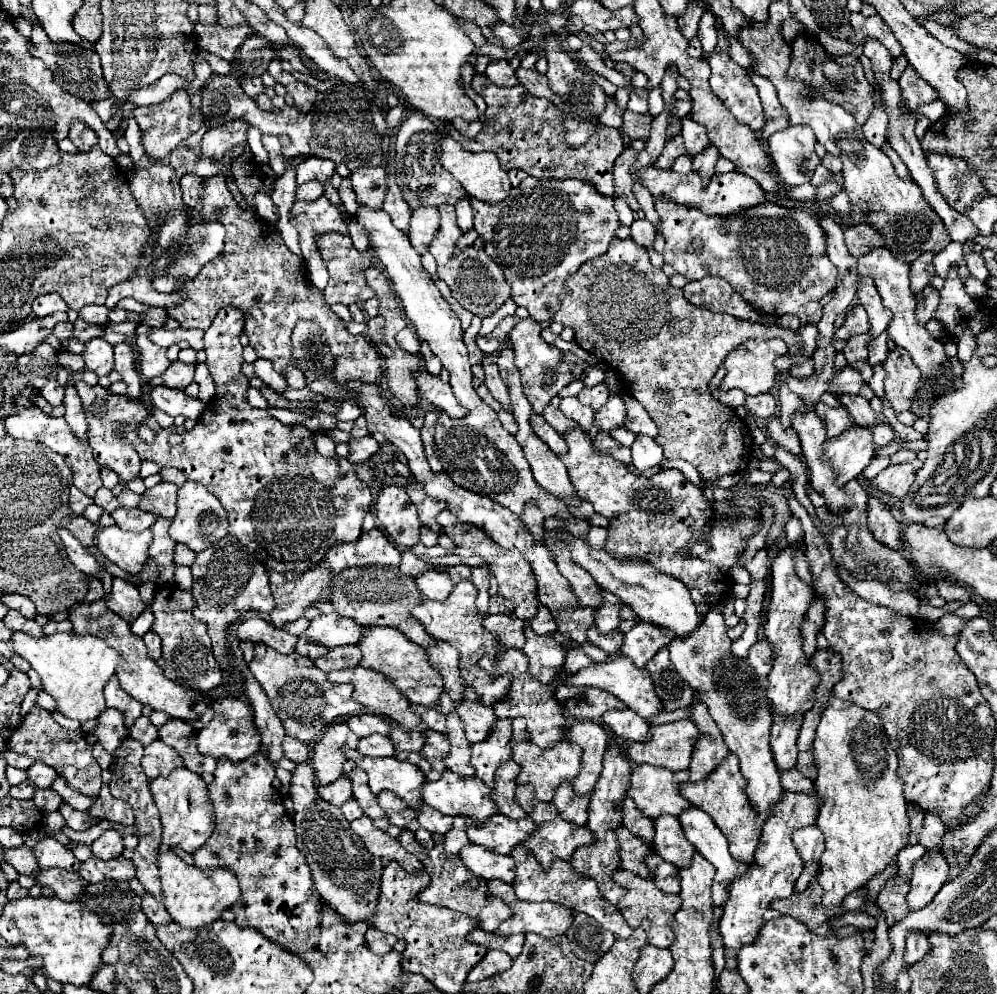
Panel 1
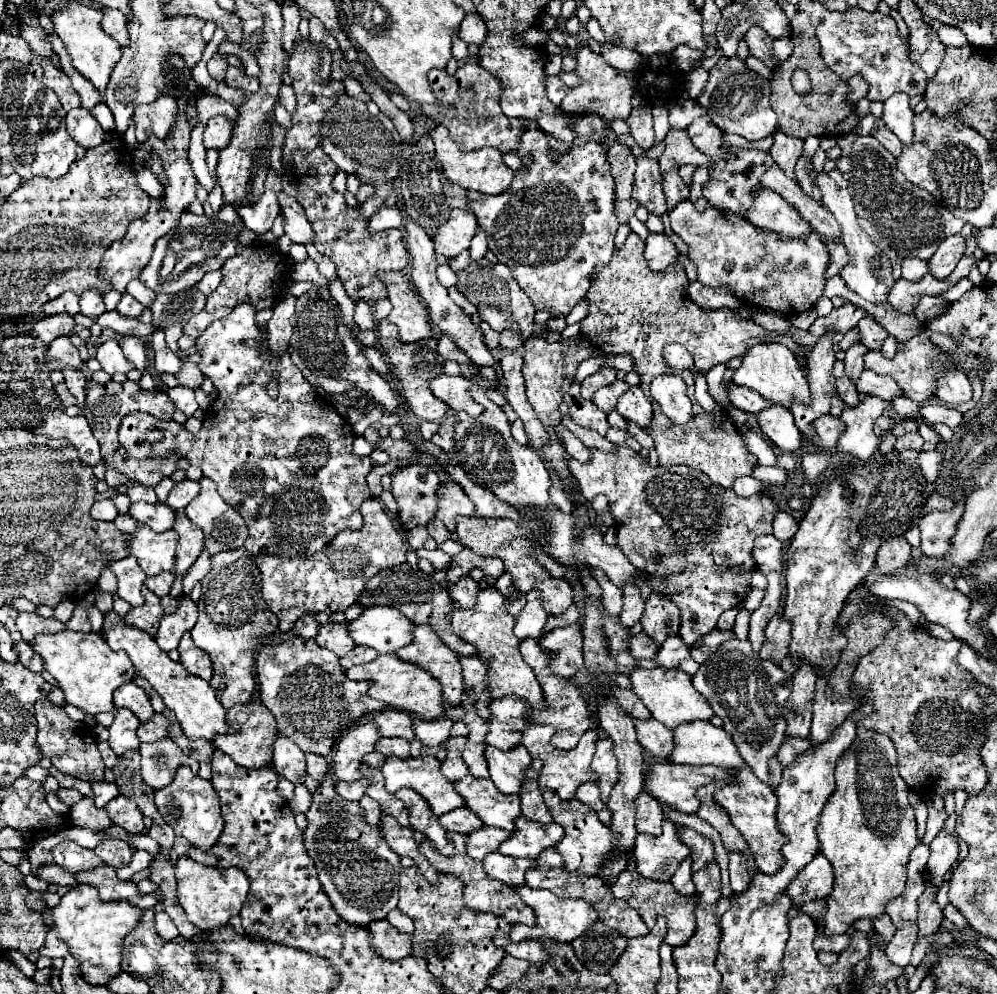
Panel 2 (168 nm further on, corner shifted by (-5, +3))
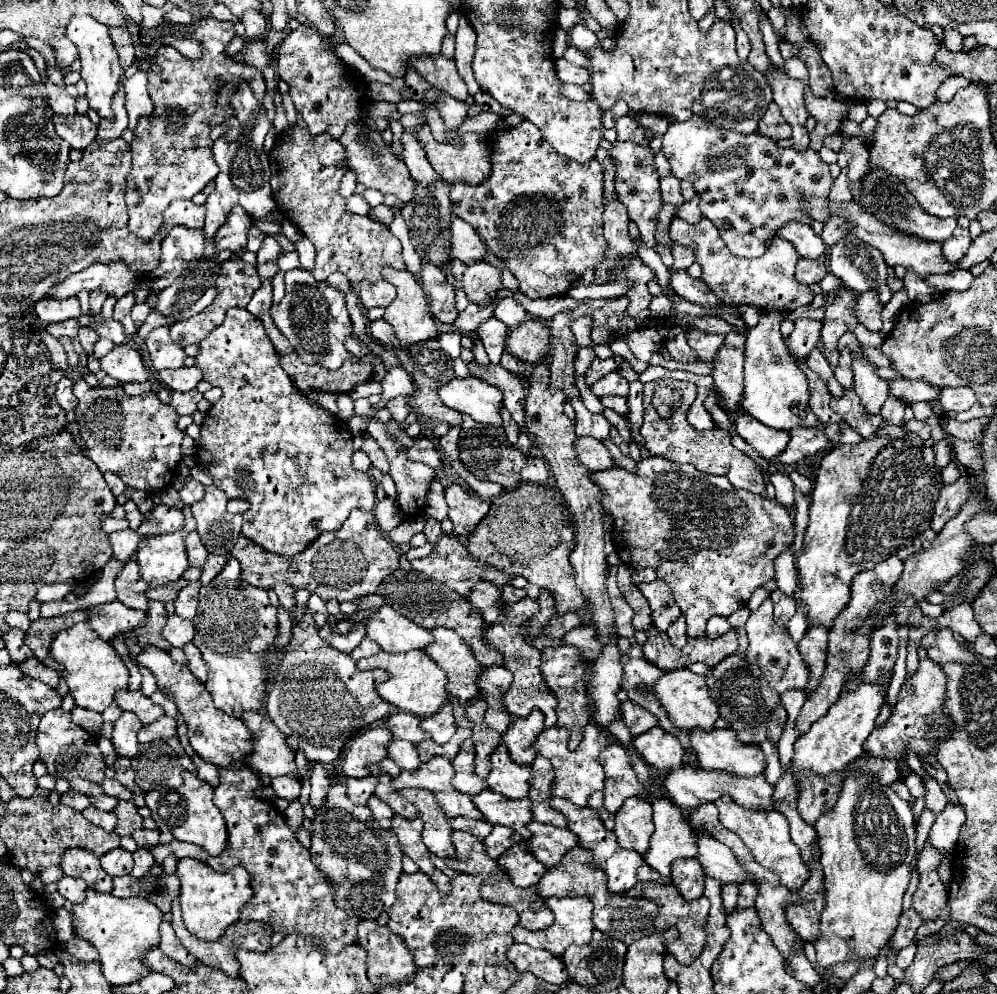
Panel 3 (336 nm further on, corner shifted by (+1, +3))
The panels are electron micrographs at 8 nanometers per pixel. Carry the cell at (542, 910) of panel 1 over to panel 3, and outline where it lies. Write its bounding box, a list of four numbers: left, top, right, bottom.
[512,897,594,957]

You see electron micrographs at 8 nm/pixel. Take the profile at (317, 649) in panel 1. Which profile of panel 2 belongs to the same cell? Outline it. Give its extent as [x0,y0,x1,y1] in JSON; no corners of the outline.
[314,623,354,657]

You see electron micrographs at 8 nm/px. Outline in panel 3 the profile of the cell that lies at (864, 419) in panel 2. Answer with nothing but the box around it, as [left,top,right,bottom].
[852,349,888,413]

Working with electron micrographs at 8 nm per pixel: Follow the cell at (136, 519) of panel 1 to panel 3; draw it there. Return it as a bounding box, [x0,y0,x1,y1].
[138,505,184,535]

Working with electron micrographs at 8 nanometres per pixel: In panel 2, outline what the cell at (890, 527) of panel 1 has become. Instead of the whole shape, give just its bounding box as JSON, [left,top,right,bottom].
[876,537,912,571]

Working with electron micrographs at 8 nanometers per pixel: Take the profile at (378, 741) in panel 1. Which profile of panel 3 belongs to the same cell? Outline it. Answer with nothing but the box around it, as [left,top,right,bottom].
[388,741,422,771]

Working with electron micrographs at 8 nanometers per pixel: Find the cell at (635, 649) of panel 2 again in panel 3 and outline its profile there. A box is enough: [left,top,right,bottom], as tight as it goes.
[594,457,794,671]

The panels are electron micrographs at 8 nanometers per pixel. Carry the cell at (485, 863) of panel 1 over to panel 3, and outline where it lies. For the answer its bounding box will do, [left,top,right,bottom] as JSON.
[498,841,548,887]

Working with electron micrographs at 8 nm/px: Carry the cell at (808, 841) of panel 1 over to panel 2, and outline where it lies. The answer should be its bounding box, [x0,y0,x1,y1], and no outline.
[786,855,834,905]

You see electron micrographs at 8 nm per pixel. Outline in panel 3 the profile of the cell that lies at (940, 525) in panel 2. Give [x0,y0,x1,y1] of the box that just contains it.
[932,477,972,531]

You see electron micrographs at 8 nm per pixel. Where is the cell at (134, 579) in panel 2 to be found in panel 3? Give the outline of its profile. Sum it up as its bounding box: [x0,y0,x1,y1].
[116,559,150,611]

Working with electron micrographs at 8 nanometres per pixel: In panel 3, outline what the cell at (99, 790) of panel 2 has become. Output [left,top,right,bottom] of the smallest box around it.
[102,779,134,799]

